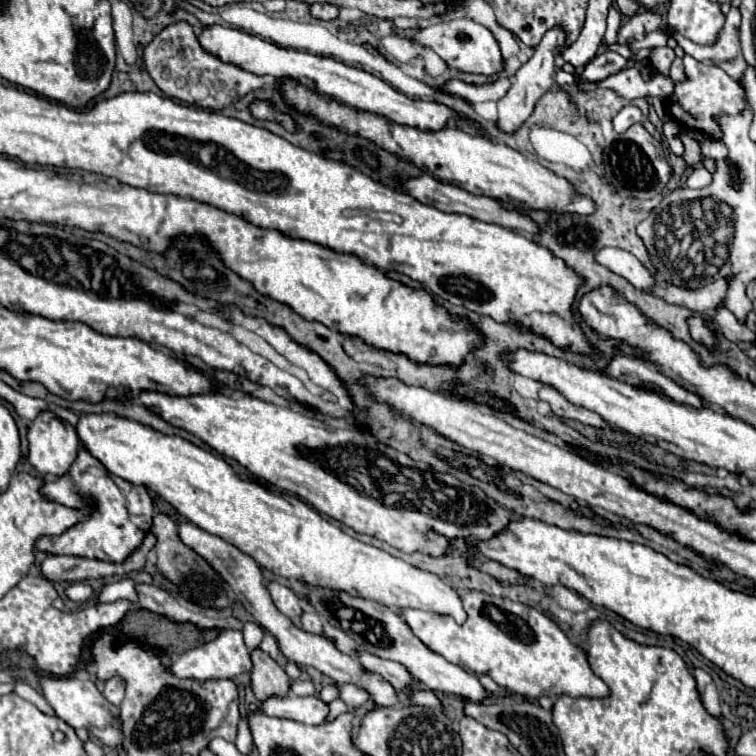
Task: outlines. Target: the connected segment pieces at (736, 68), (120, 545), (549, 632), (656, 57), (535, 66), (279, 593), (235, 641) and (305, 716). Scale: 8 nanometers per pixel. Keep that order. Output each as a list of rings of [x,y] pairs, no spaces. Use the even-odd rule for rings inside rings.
[[[735,8],[727,14],[725,26],[721,34],[717,36],[715,44],[703,46],[703,44],[693,44],[691,40],[685,40],[681,34],[675,34],[679,46],[685,50],[685,54],[693,56],[699,62],[713,62],[713,64],[723,64],[729,70],[729,76],[741,82],[741,72],[745,70],[745,58],[741,54],[741,44],[739,44],[739,24],[741,24],[741,12]]]
[[[85,448],[79,450],[77,460],[71,464],[69,476],[75,484],[75,492],[65,492],[63,486],[57,486],[57,490],[55,490],[57,494],[53,496],[53,500],[57,500],[65,506],[75,506],[75,508],[79,508],[81,504],[95,504],[97,510],[93,512],[93,516],[87,522],[79,522],[73,528],[69,528],[67,532],[53,536],[51,550],[47,550],[47,552],[97,558],[97,560],[109,560],[109,562],[125,560],[125,556],[129,556],[129,552],[133,552],[133,548],[137,548],[141,544],[141,540],[145,538],[145,534],[149,532],[149,516],[143,514],[145,516],[143,528],[131,520],[125,496],[121,494],[121,490],[117,488],[113,478],[109,478],[107,468],[97,458],[91,458],[91,454]]]
[[[461,592],[463,606],[469,614],[465,624],[457,624],[451,620],[451,616],[441,616],[435,612],[423,612],[423,610],[399,610],[399,614],[405,618],[405,622],[411,626],[415,636],[427,644],[433,652],[447,658],[451,664],[457,664],[473,674],[489,674],[501,688],[513,694],[521,694],[527,698],[541,698],[541,696],[571,696],[571,698],[607,698],[611,692],[607,684],[595,676],[587,662],[587,654],[573,646],[571,640],[559,630],[559,626],[547,618],[545,614],[537,612],[531,606],[511,602],[509,598],[495,598],[485,592]]]
[[[669,46],[651,48],[649,62],[651,62],[651,68],[653,68],[657,74],[667,74],[667,72],[669,72],[669,66],[671,66],[671,60],[673,60],[673,50],[671,50]]]
[[[553,26],[543,40],[539,42],[539,46],[535,48],[535,54],[531,56],[531,60],[527,60],[515,74],[513,84],[509,88],[509,92],[499,100],[499,128],[505,132],[515,132],[533,112],[535,102],[553,86],[553,74],[555,74],[555,56],[557,56],[557,48],[565,46],[567,40],[567,32],[561,26]]]
[[[267,582],[267,590],[271,594],[271,600],[273,604],[279,608],[279,612],[283,612],[285,616],[289,618],[295,618],[295,616],[301,616],[301,604],[299,604],[299,598],[293,594],[291,588],[287,586],[281,586],[277,582]]]
[[[223,630],[213,642],[207,642],[203,646],[183,652],[181,656],[175,656],[173,664],[171,664],[171,672],[181,678],[211,680],[211,678],[235,678],[241,672],[249,672],[251,666],[253,666],[251,652],[243,642],[241,630]]]
[[[285,696],[285,698],[269,698],[267,702],[257,702],[251,704],[253,710],[259,710],[267,716],[275,716],[275,718],[289,718],[301,724],[309,724],[309,726],[319,726],[327,722],[329,716],[329,706],[317,698],[317,696],[307,696],[307,698],[299,698],[299,696]]]

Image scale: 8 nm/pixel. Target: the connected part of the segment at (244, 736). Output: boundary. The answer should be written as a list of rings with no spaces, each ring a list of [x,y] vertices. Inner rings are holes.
[[[247,715],[242,717],[239,721],[238,734],[234,743],[241,753],[248,755],[252,751],[254,744],[249,727],[247,725],[248,717],[246,716]]]

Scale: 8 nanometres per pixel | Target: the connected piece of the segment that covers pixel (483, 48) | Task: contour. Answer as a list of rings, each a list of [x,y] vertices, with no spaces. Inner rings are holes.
[[[457,12],[439,18],[433,26],[417,28],[411,34],[411,40],[413,40],[413,44],[417,44],[421,48],[431,48],[449,68],[455,68],[461,72],[491,76],[491,74],[503,70],[501,52],[499,52],[499,46],[497,46],[497,40],[493,38],[493,34],[485,26],[481,26],[481,24],[473,22],[471,18],[461,16]]]

